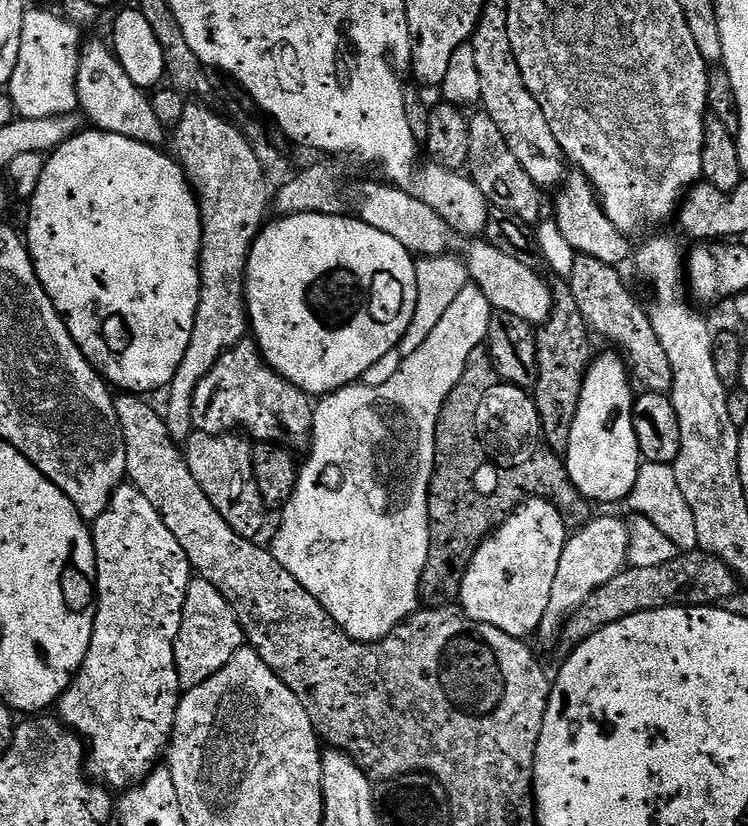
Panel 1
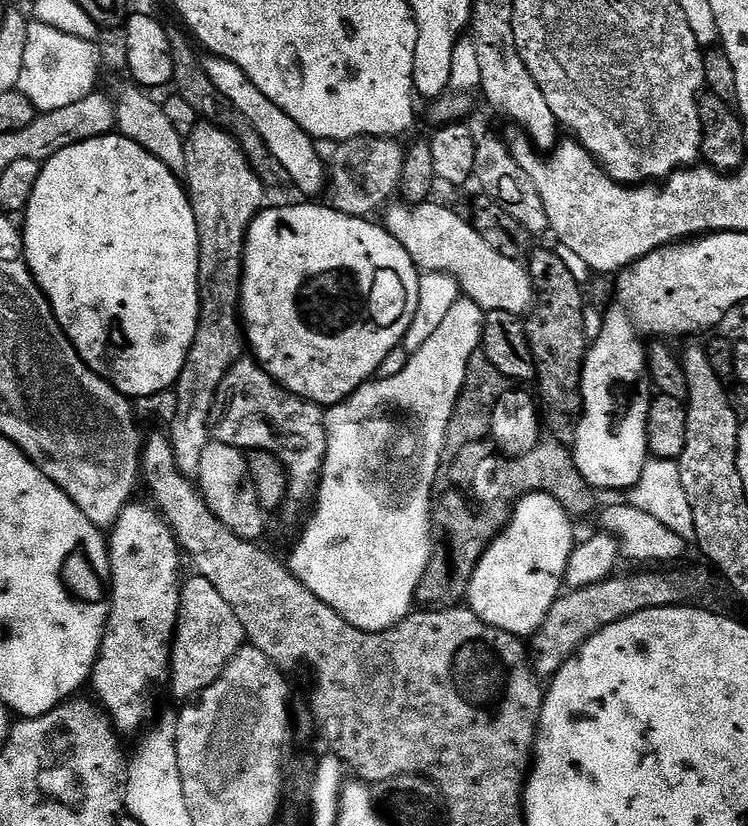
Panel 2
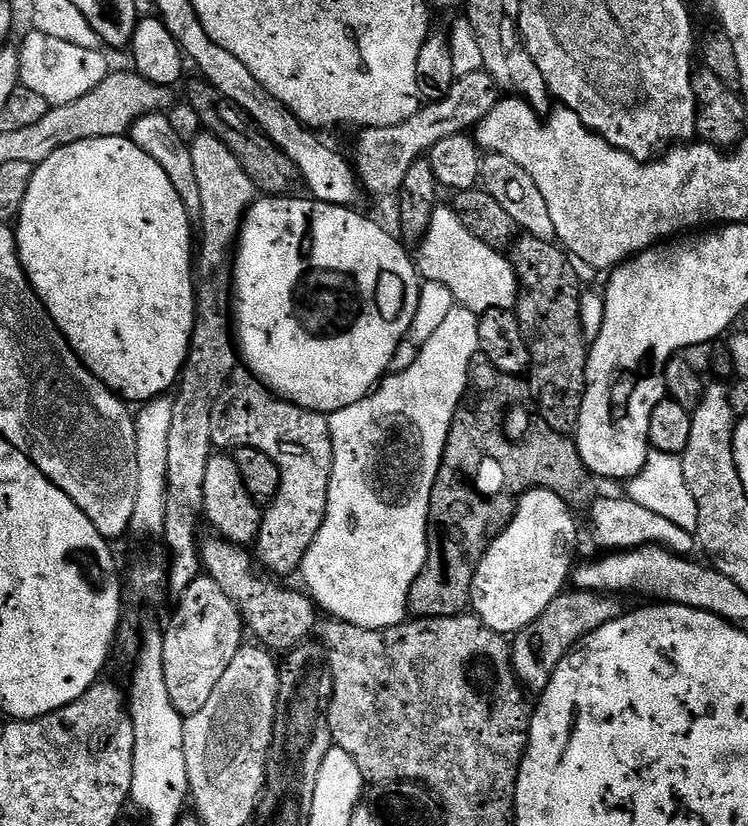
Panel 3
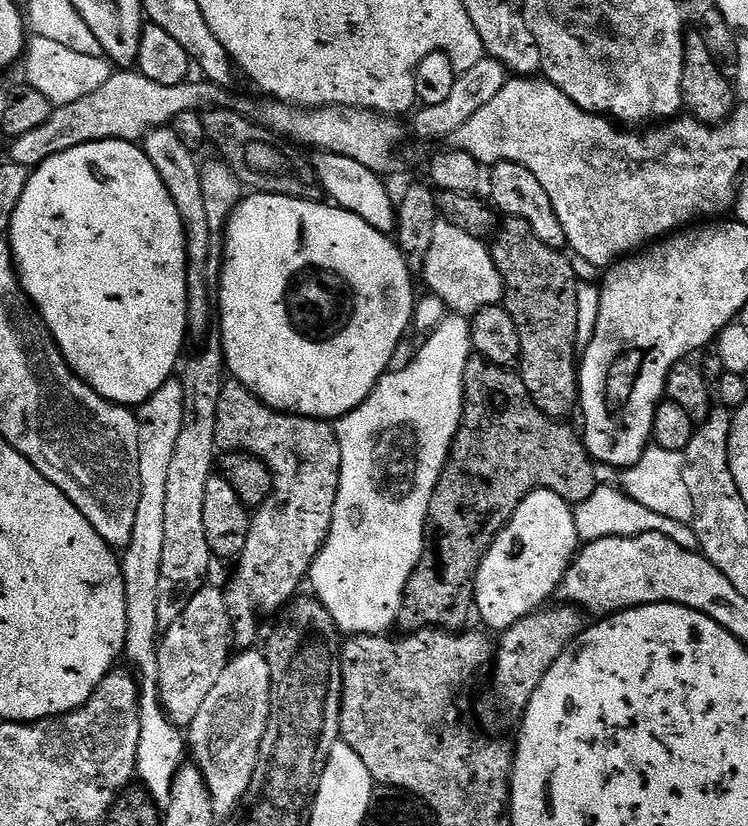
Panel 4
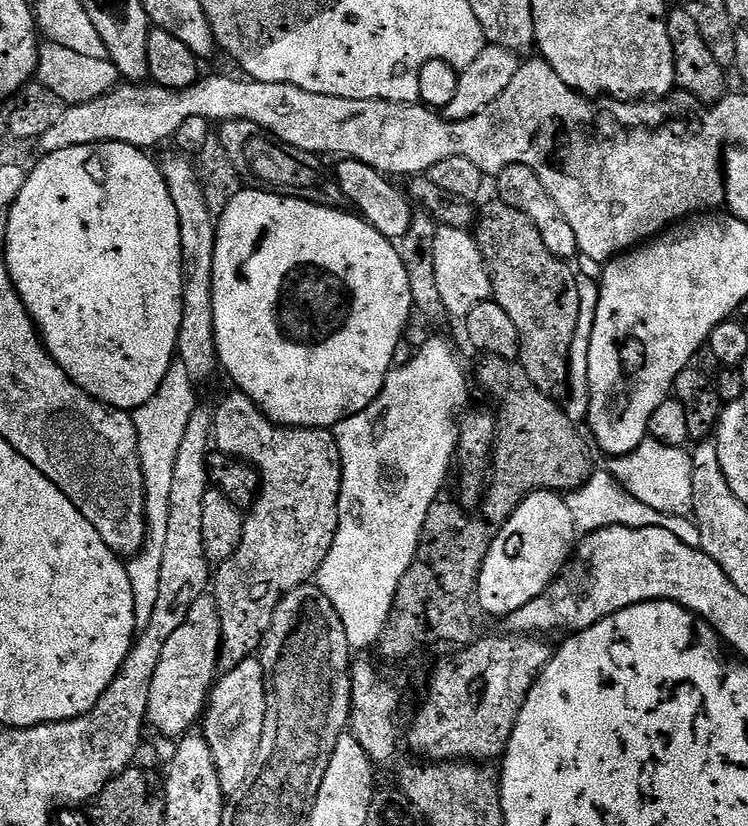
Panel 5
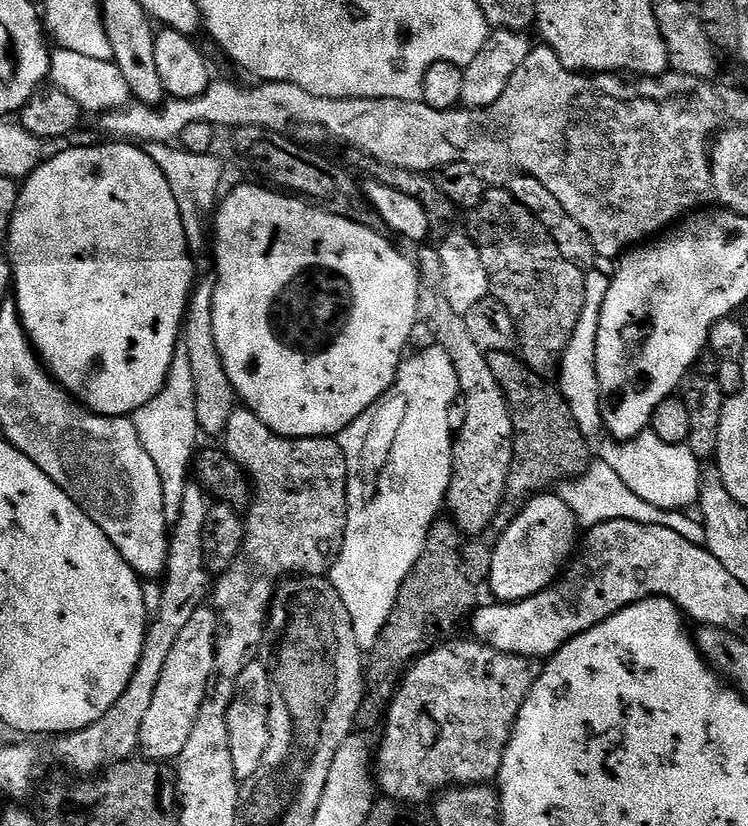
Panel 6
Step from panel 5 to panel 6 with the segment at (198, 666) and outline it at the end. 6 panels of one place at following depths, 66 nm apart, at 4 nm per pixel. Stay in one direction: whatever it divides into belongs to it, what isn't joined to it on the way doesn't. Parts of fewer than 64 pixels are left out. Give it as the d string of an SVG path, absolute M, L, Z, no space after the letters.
M208 606L196 608L187 626L182 626L182 634L178 634L170 650L170 658L166 658L166 666L162 666L162 678L158 678L150 710L146 710L146 718L142 718L139 747L142 752L144 748L143 755L147 759L175 761L186 746L186 738L190 738L190 730L194 730L194 722L208 694L208 682L212 678L216 657L217 635L216 614Z

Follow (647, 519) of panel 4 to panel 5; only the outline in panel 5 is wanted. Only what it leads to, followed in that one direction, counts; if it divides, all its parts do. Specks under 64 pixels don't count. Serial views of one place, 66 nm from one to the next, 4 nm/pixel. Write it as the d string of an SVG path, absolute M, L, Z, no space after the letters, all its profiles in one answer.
M607 470L593 471L592 476L580 488L567 493L570 514L574 518L577 529L597 532L610 526L630 526L631 528L665 528L674 534L674 538L682 538L686 546L700 547L700 535L695 523L686 516L667 516L658 510L650 510L646 502L638 502Z

